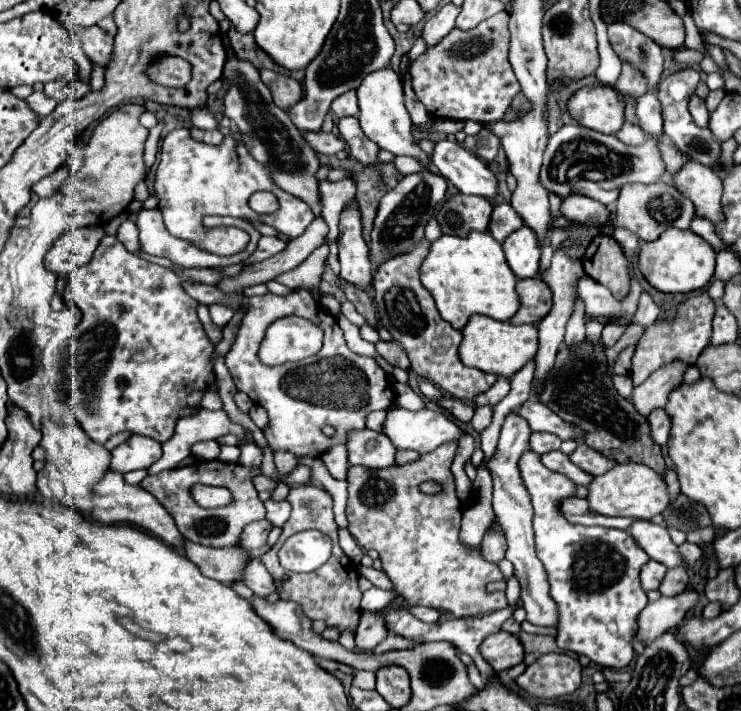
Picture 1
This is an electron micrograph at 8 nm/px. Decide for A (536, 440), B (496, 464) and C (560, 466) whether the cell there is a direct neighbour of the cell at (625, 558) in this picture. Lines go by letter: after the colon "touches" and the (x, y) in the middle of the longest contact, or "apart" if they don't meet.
A: touches (534, 452)
B: touches (534, 541)
C: touches (555, 472)

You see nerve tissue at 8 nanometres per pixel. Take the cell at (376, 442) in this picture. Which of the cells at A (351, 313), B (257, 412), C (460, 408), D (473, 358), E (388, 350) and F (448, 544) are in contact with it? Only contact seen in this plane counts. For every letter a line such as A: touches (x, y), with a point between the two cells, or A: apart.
A: apart
B: apart
C: apart
D: apart
E: apart
F: touches (370, 467)

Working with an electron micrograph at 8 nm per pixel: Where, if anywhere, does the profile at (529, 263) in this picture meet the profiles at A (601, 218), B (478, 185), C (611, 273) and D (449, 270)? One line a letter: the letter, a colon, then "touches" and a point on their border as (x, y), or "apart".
A: apart
B: apart
C: apart
D: touches (508, 263)

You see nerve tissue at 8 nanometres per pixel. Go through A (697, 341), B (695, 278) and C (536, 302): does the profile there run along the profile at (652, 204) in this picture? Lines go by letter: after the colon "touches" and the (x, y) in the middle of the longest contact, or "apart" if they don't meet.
A: apart
B: touches (663, 232)
C: apart

